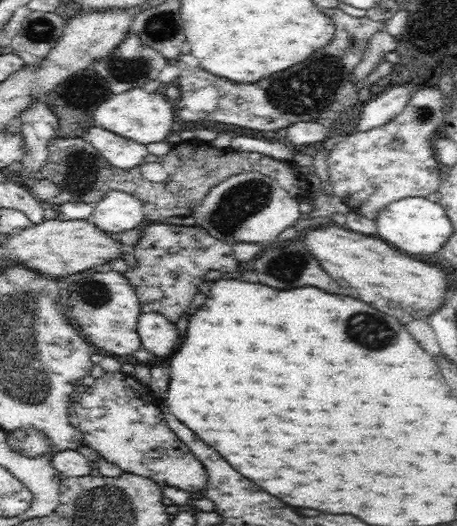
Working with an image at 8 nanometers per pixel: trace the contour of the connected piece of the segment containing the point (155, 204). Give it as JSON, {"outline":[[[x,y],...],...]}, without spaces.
{"outline":[[[57,137],[48,143],[48,155],[46,169],[38,174],[40,179],[48,179],[57,185],[59,193],[52,199],[51,204],[55,207],[67,201],[80,201],[94,205],[99,201],[107,191],[123,191],[134,195],[144,203],[144,217],[146,223],[163,222],[169,217],[187,217],[191,216],[196,207],[204,200],[204,197],[219,182],[225,181],[232,175],[243,172],[259,172],[263,175],[273,177],[279,185],[293,198],[299,201],[308,199],[316,206],[316,200],[312,195],[310,185],[303,174],[293,170],[292,160],[277,160],[271,156],[247,152],[235,151],[231,147],[215,148],[209,143],[179,143],[173,145],[173,149],[164,156],[159,156],[159,163],[167,169],[169,181],[179,185],[177,193],[169,191],[169,181],[165,183],[151,183],[147,181],[136,165],[131,169],[116,168],[111,165],[97,148],[85,137],[61,138]]]}

